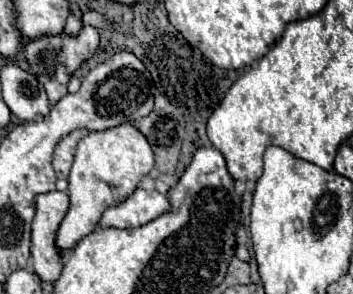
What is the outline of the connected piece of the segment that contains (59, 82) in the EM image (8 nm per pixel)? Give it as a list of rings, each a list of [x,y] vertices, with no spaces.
[[[84,26],[84,28],[80,30],[80,34],[74,36],[74,38],[68,38],[68,36],[64,36],[64,34],[36,38],[36,40],[32,40],[30,44],[26,44],[26,46],[22,48],[22,52],[24,52],[26,60],[30,62],[34,76],[36,76],[36,78],[42,82],[42,86],[46,88],[46,94],[48,94],[50,104],[56,104],[56,102],[66,94],[68,80],[74,76],[74,72],[80,68],[80,64],[92,56],[92,52],[94,52],[96,48],[98,48],[98,30],[92,28],[92,26]]]

